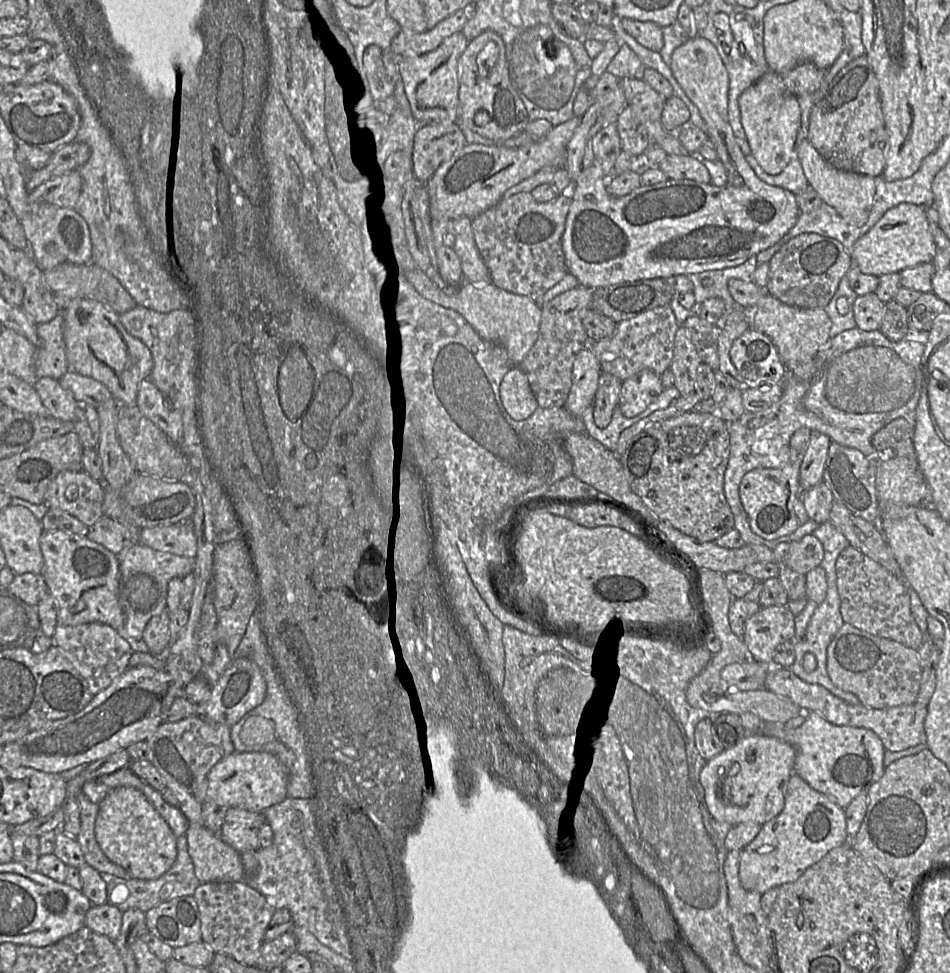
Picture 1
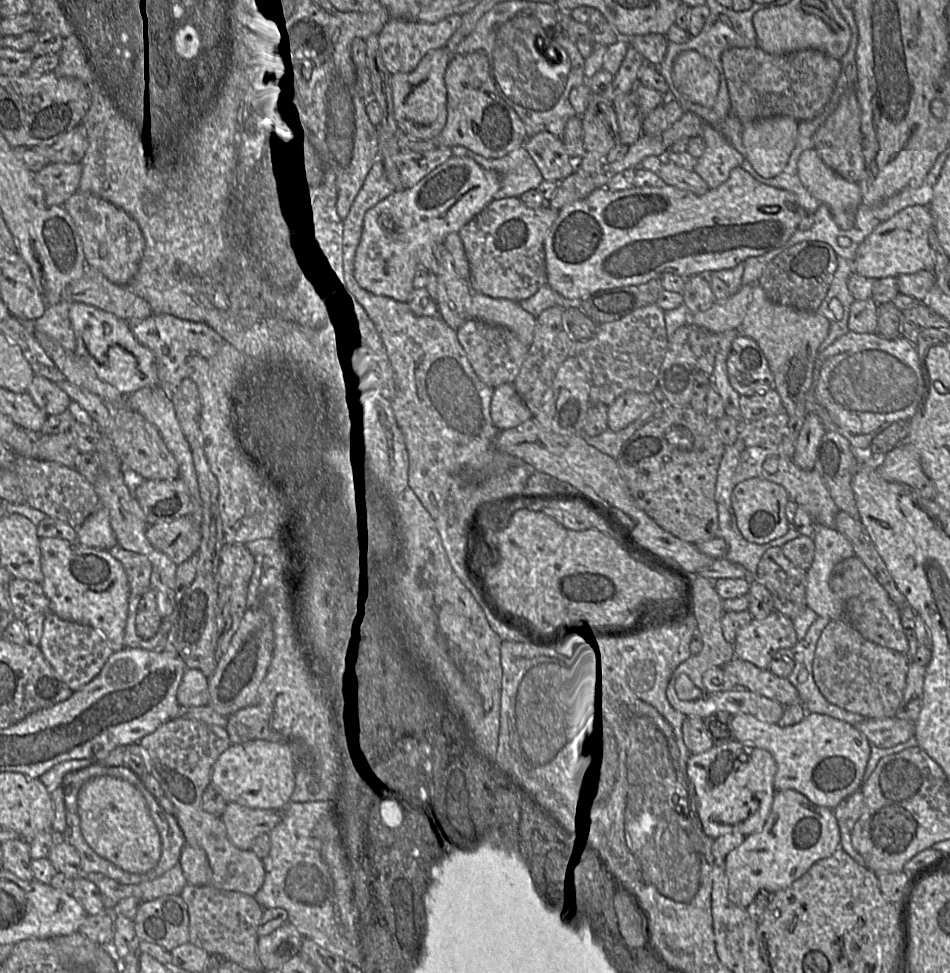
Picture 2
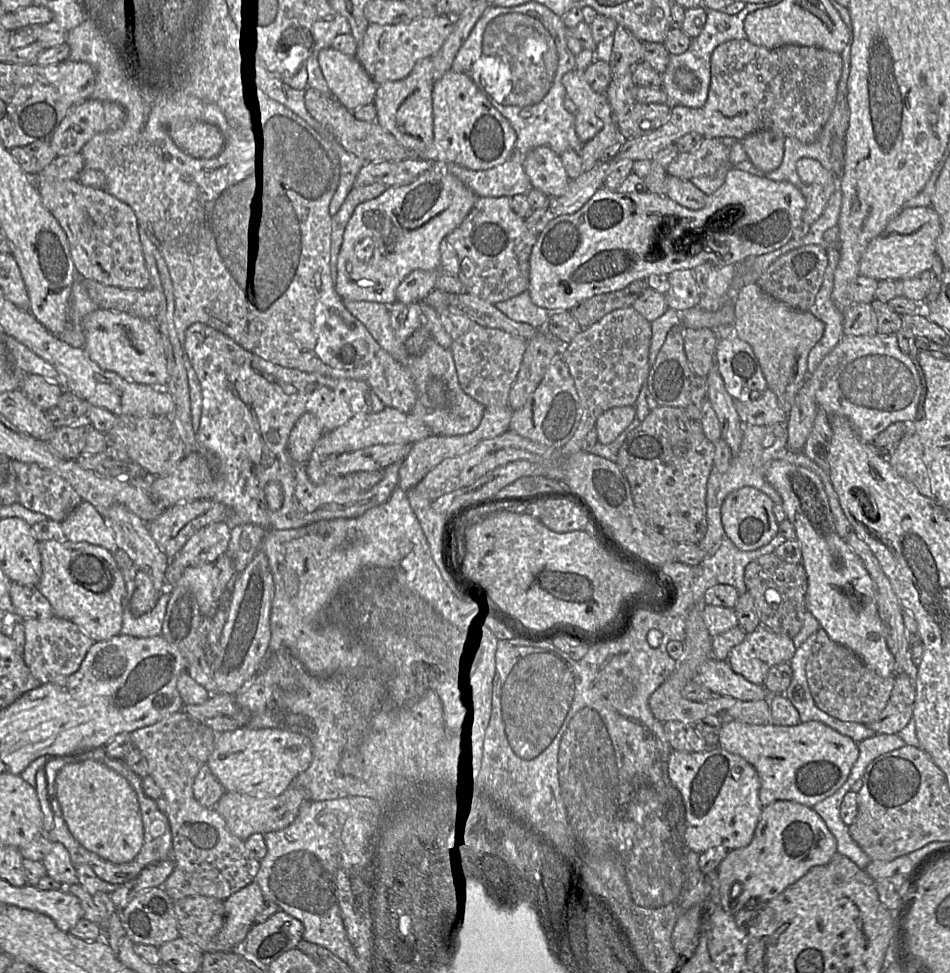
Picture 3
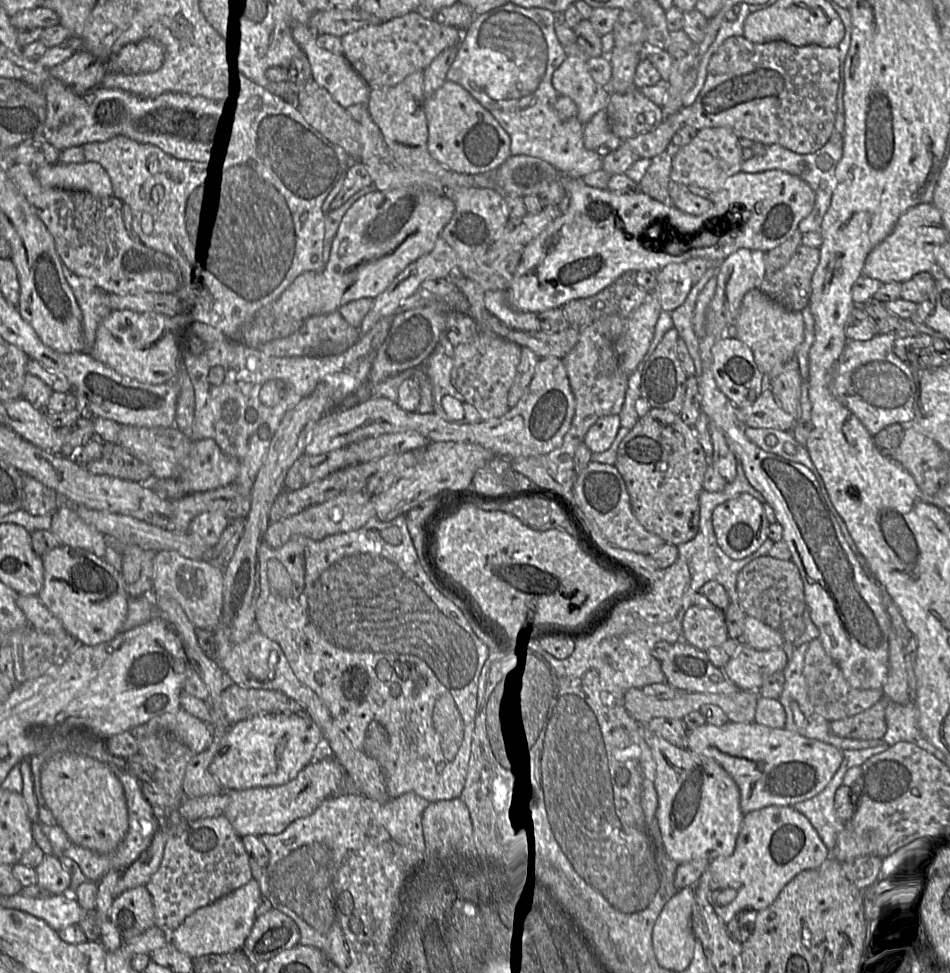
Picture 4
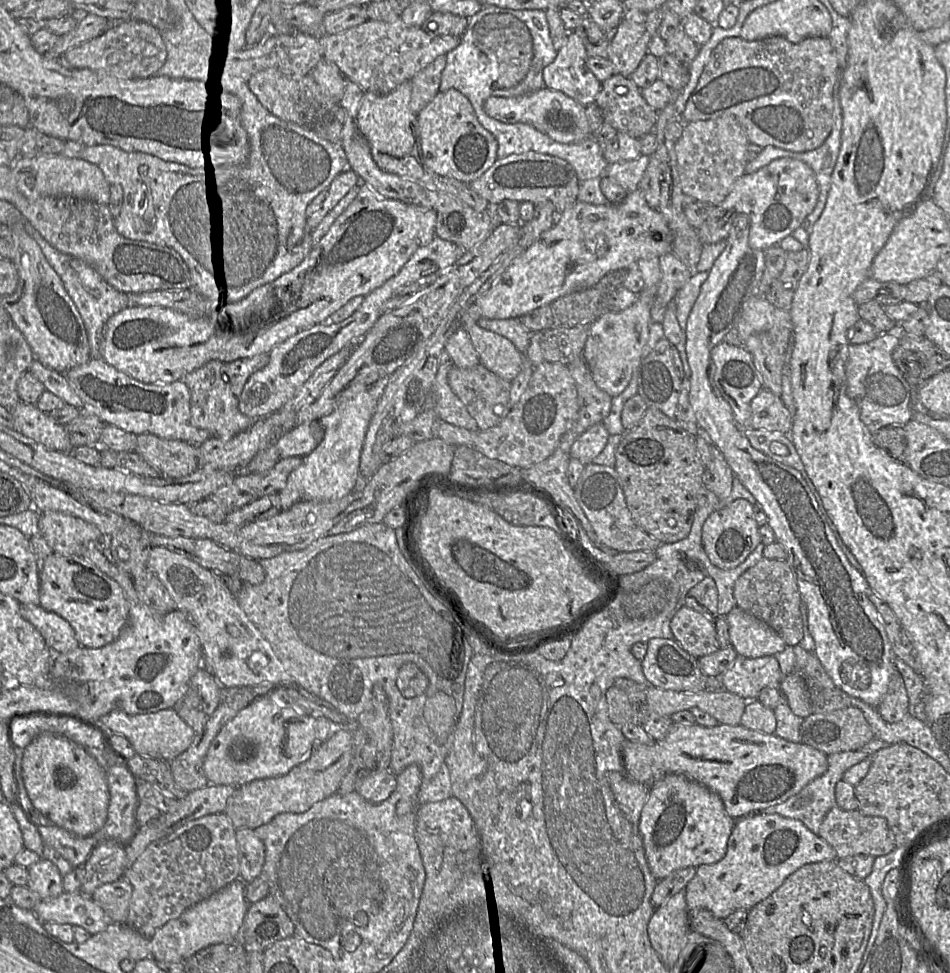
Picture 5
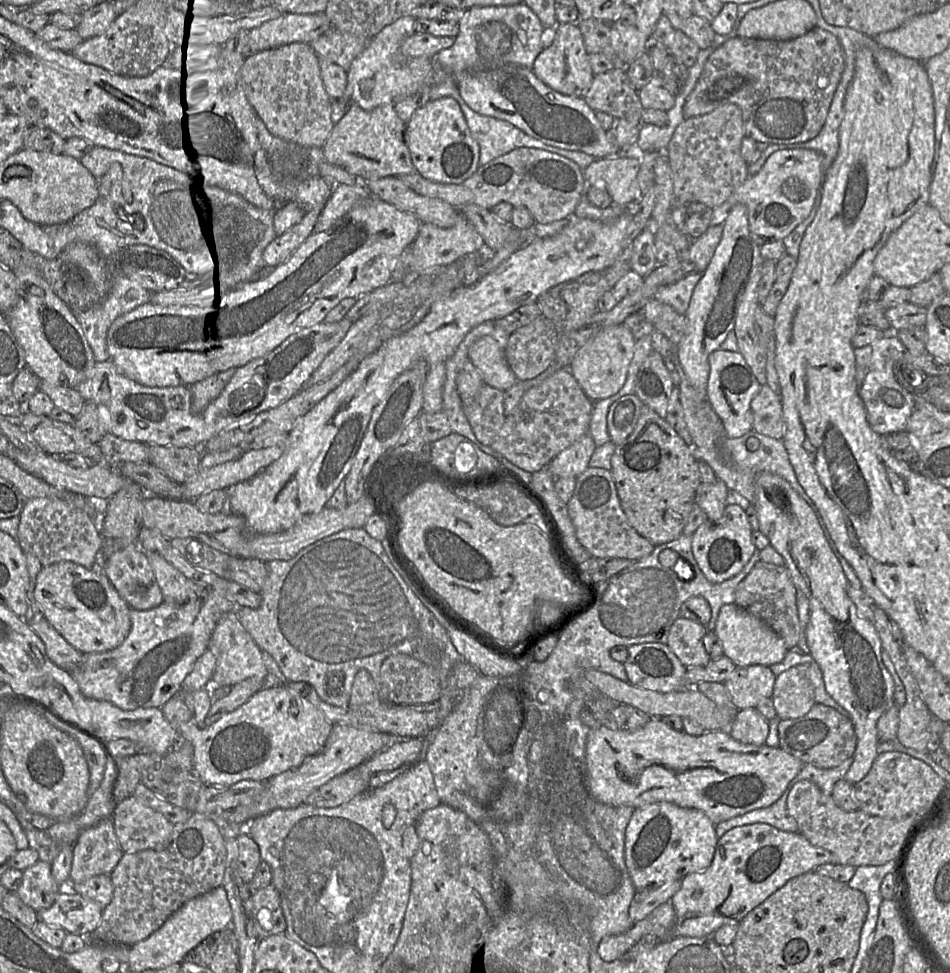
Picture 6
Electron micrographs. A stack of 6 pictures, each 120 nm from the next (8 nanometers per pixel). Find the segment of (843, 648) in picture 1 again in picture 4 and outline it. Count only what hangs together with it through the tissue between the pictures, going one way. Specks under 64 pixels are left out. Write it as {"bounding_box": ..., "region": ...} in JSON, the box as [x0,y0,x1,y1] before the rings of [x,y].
{"bounding_box":[803,638,883,721],"region":[[[819,638],[809,643],[803,666],[808,698],[816,713],[834,721],[865,711],[883,698],[882,689],[856,689],[849,685],[837,664],[826,654]]]}

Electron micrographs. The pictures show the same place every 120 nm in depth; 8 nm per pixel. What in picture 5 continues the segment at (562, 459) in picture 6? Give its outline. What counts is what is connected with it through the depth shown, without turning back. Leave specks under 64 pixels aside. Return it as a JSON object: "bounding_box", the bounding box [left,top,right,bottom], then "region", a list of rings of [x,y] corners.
{"bounding_box":[570,422,609,465],"region":[[[603,422],[587,429],[573,443],[570,449],[570,457],[588,465],[605,448],[609,439],[609,433]]]}

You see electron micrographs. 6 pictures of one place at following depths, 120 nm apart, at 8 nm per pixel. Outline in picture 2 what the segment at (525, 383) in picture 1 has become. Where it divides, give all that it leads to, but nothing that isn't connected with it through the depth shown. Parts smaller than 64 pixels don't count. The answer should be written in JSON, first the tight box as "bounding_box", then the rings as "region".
{"bounding_box":[491,383,533,431],"region":[[[511,383],[494,389],[491,401],[491,417],[499,431],[520,426],[533,417],[525,402]]]}

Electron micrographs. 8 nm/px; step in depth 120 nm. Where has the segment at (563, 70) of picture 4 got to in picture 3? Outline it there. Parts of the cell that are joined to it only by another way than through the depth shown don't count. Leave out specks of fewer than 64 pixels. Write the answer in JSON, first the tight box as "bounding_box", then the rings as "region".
{"bounding_box":[562,69,614,143],"region":[[[578,69],[567,72],[562,77],[562,84],[566,91],[566,97],[570,98],[575,106],[575,131],[581,143],[592,139],[609,121],[614,120],[612,109],[608,103],[606,94],[596,93],[588,84],[584,77],[584,71]]]}

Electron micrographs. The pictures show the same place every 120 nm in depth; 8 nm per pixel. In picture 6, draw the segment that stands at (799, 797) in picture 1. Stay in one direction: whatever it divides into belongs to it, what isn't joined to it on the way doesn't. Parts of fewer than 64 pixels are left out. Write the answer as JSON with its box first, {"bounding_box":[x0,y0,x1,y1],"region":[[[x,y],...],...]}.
{"bounding_box":[666,823,838,939],"region":[[[765,823],[734,827],[718,839],[710,866],[704,871],[690,873],[682,879],[679,890],[671,898],[675,920],[666,939],[711,937],[721,926],[739,923],[751,910],[793,877],[812,871],[824,863],[838,864],[838,857],[828,850],[812,845],[799,832],[782,831]]]}

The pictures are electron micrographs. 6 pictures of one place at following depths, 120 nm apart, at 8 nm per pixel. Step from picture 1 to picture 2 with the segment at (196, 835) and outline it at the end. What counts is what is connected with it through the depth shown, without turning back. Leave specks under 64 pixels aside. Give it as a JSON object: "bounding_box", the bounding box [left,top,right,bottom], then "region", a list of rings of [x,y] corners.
{"bounding_box":[178,844,212,885],"region":[[[185,844],[178,863],[188,884],[206,885],[211,883],[212,869],[203,849]]]}

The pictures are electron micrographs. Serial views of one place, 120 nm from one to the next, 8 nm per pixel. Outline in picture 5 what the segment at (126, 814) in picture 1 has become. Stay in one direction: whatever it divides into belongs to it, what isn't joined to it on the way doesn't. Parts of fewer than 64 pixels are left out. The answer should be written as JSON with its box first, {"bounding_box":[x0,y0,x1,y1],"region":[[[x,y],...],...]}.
{"bounding_box":[21,733,110,837],"region":[[[42,733],[22,751],[21,776],[33,806],[55,825],[79,837],[100,831],[110,801],[105,772],[81,746],[66,737]]]}

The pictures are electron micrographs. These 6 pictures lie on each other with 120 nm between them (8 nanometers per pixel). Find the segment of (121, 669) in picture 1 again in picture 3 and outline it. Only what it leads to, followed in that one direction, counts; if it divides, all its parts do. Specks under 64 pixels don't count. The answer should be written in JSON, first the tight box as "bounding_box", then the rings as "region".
{"bounding_box":[20,615,94,684],"region":[[[56,615],[44,620],[28,618],[20,621],[25,633],[23,660],[32,675],[42,684],[54,679],[63,679],[77,672],[94,644],[76,624]]]}

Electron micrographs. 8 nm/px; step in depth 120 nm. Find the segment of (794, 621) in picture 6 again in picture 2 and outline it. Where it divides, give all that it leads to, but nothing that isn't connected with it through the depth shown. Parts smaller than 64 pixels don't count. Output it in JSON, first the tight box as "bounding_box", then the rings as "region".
{"bounding_box":[750,546,807,620],"region":[[[775,546],[775,547],[771,547],[769,548],[767,551],[764,552],[764,554],[762,555],[758,565],[757,565],[757,569],[756,569],[756,573],[755,573],[755,577],[754,578],[750,578],[750,579],[755,579],[757,580],[759,583],[761,583],[762,585],[764,585],[769,592],[771,593],[771,596],[773,598],[773,604],[774,604],[774,610],[778,611],[782,614],[784,614],[785,616],[789,617],[790,619],[794,620],[796,617],[798,617],[803,611],[804,609],[807,607],[807,603],[806,603],[806,570],[803,570],[797,566],[795,566],[783,553],[782,548],[779,546]]]}

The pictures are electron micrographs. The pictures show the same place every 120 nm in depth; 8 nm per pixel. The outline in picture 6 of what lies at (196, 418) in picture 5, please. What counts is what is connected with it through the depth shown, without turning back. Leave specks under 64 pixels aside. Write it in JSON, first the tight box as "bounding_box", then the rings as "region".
{"bounding_box":[189,368,237,413],"region":[[[237,368],[216,373],[202,381],[189,386],[192,394],[191,411],[202,413],[214,401],[229,383]]]}

